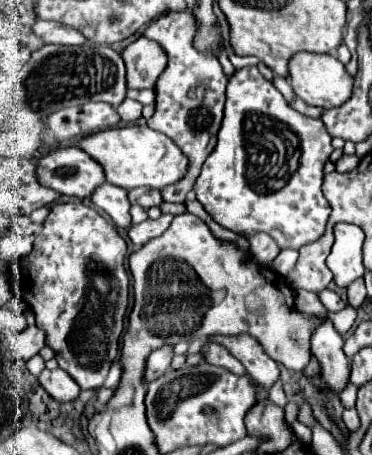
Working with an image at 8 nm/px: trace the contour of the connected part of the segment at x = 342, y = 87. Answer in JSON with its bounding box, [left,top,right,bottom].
[289,52,353,108]

